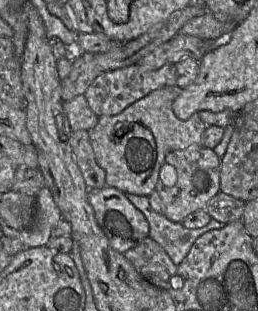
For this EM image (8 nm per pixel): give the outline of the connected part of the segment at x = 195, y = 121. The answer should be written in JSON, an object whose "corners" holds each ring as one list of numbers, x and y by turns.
{"corners":[[177,85,165,86,152,91,117,115,99,117,98,124,88,132,96,161,106,173,107,186,122,193,149,196,156,188,167,153,201,144,208,125,199,114,194,113,183,121,173,112,173,101,181,92]]}

